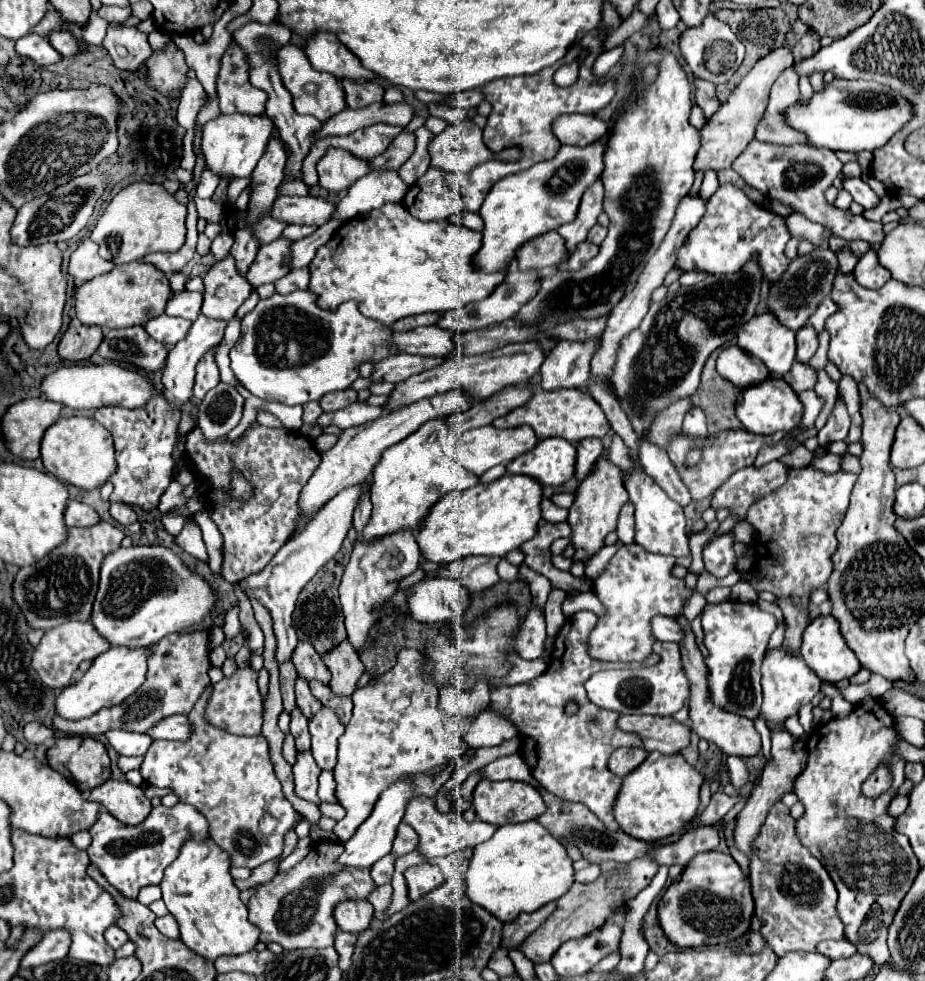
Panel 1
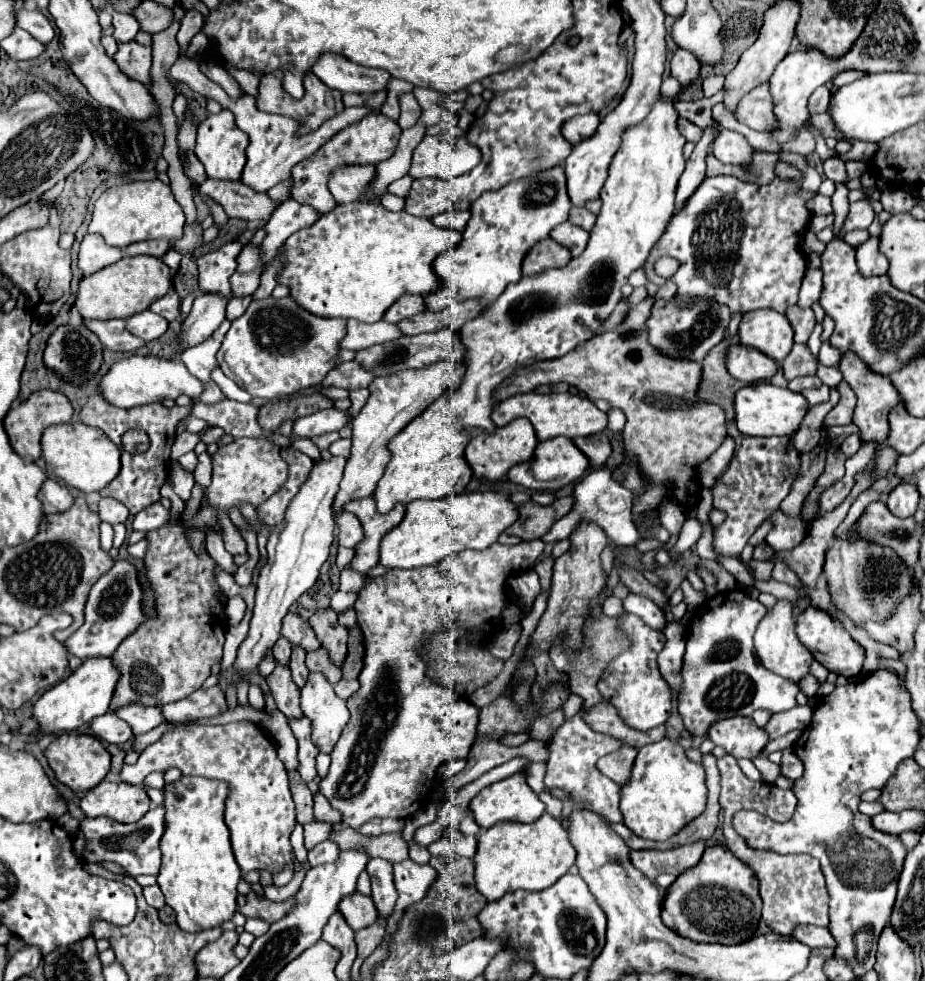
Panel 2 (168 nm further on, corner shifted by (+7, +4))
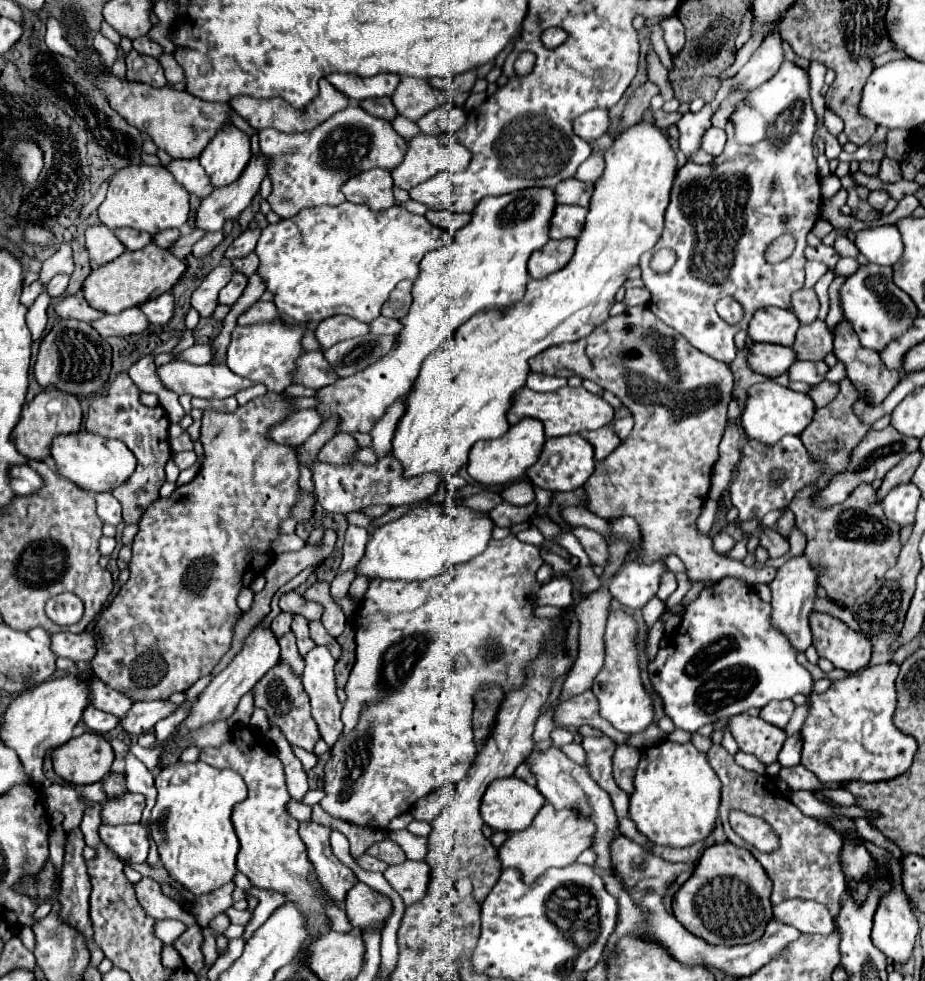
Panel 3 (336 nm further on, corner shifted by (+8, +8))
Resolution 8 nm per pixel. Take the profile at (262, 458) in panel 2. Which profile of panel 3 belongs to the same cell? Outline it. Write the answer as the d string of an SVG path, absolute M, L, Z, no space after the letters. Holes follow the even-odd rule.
M265 394L263 398L251 400L249 404L237 408L235 412L217 412L217 410L203 410L203 418L201 418L201 444L205 448L205 462L201 466L201 472L185 486L177 486L173 490L171 496L167 498L157 498L153 504L149 504L149 508L143 512L141 520L139 520L139 532L135 534L133 540L133 560L131 560L131 578L125 586L121 586L121 590L117 592L117 596L111 600L111 604L107 608L101 610L93 630L99 634L99 640L95 644L97 652L91 660L93 664L93 672L97 672L97 676L101 676L101 680L105 680L105 684L109 684L113 690L119 690L123 694L127 694L131 700L167 700L171 694L175 692L185 692L187 688L191 688L201 676L211 674L211 670L217 666L217 662L221 660L221 656L231 648L233 642L233 628L239 622L239 618L245 614L239 606L237 606L237 596L243 588L247 588L257 576L261 576L265 572L265 568L271 564L273 560L273 550L271 550L271 542L275 538L279 538L279 524L287 518L291 518L293 506L299 500L299 462L295 458L295 452L291 448L285 446L277 446L269 440L267 432L269 428L277 422L277 420L285 420L285 416L291 414L289 410L289 402L291 398L287 398L285 394Z

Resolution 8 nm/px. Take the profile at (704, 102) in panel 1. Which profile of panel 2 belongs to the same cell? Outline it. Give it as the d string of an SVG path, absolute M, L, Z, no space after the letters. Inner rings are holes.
M678 50L670 62L672 66L672 76L682 84L682 86L690 86L696 84L700 78L700 64L698 60L694 60L694 56L690 56L690 52L682 52Z

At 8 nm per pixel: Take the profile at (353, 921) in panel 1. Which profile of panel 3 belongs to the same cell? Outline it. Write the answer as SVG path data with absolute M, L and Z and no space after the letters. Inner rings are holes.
M357 882L345 896L345 910L353 928L383 930L393 912L393 904L385 894L381 898L371 886Z

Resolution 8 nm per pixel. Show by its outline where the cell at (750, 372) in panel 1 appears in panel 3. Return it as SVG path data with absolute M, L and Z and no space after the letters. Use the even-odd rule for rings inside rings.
M755 342L749 348L749 366L755 372L761 372L763 376L777 378L789 370L789 366L795 362L797 352L789 346L779 346L779 344L759 344Z

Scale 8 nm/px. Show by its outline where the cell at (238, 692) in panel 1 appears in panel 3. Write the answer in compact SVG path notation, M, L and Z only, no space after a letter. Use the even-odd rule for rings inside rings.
M157 700L157 702L133 702L129 712L119 720L119 724L129 734L143 734L151 730L161 718L167 718L175 712L175 704L169 700Z

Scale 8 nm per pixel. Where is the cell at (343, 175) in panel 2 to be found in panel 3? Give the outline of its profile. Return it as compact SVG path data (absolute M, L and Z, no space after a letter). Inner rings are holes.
M375 168L369 172L361 172L357 178L349 178L341 192L353 204L367 204L373 212L387 210L397 204L393 196L393 178L389 170Z

